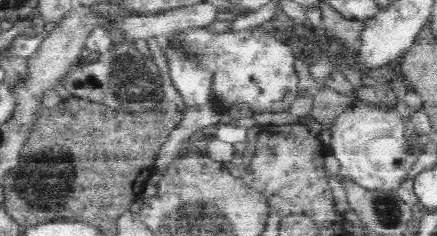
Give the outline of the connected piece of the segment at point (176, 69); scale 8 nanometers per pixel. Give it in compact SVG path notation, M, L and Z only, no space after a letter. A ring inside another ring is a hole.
M173 49L164 50L170 66L171 84L179 92L185 106L193 108L212 103L209 94L211 73L197 67L186 56L176 54Z

